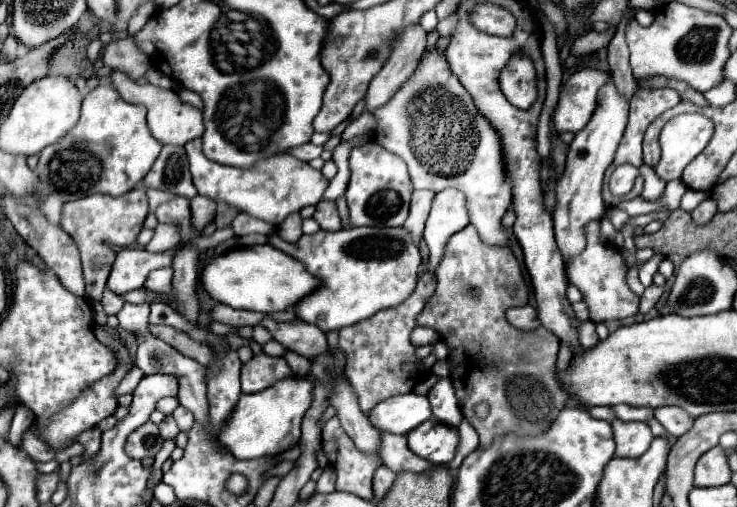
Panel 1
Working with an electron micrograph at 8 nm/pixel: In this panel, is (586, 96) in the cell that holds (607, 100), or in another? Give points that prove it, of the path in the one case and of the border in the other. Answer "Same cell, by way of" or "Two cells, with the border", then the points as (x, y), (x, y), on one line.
Two cells, with the border (575, 134), (589, 123), (597, 107), (598, 91), (609, 81), (610, 77)

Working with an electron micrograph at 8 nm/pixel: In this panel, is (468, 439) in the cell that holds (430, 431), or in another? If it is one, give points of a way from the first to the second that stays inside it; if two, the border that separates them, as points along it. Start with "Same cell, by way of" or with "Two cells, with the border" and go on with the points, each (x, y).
Two cells, with the border (445, 465), (451, 462), (451, 460), (453, 460), (453, 458), (455, 457), (456, 449), (459, 445), (458, 429)

